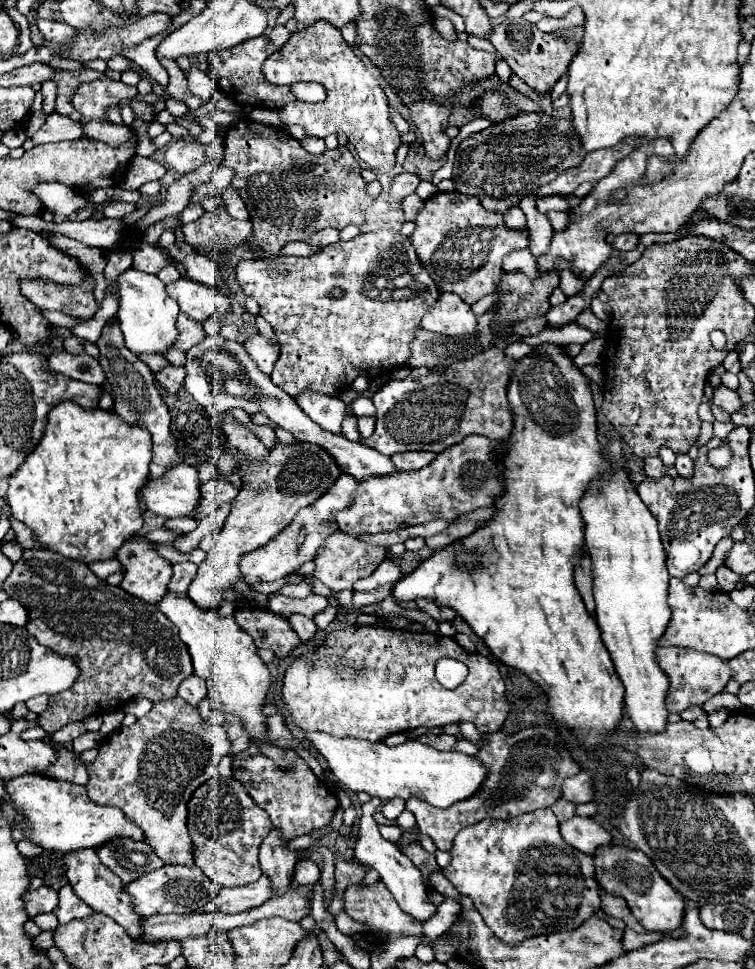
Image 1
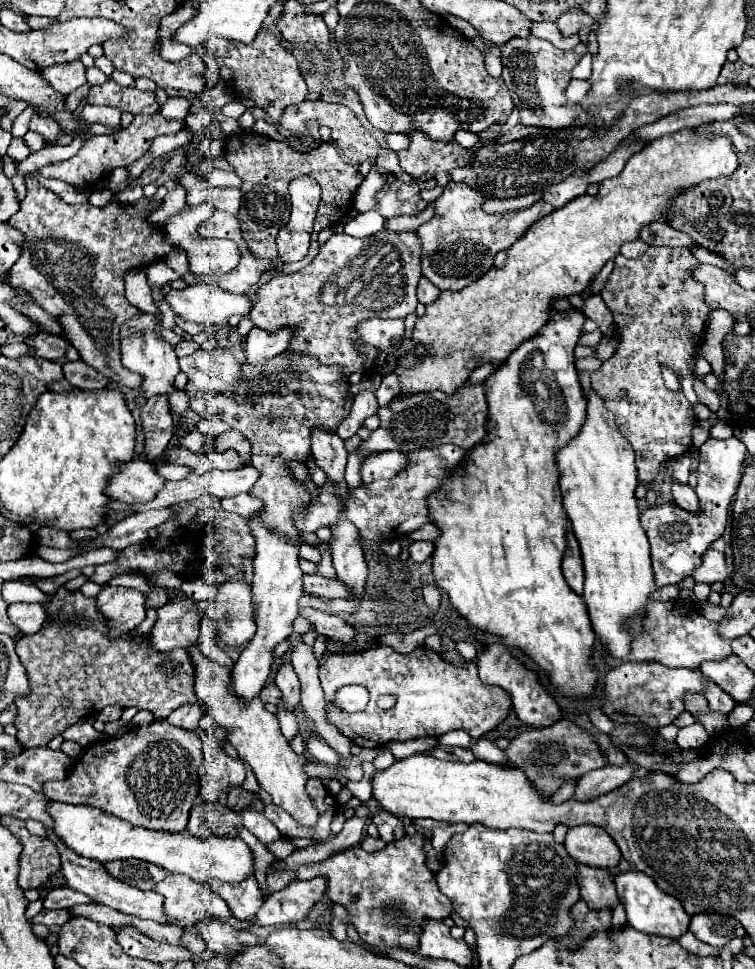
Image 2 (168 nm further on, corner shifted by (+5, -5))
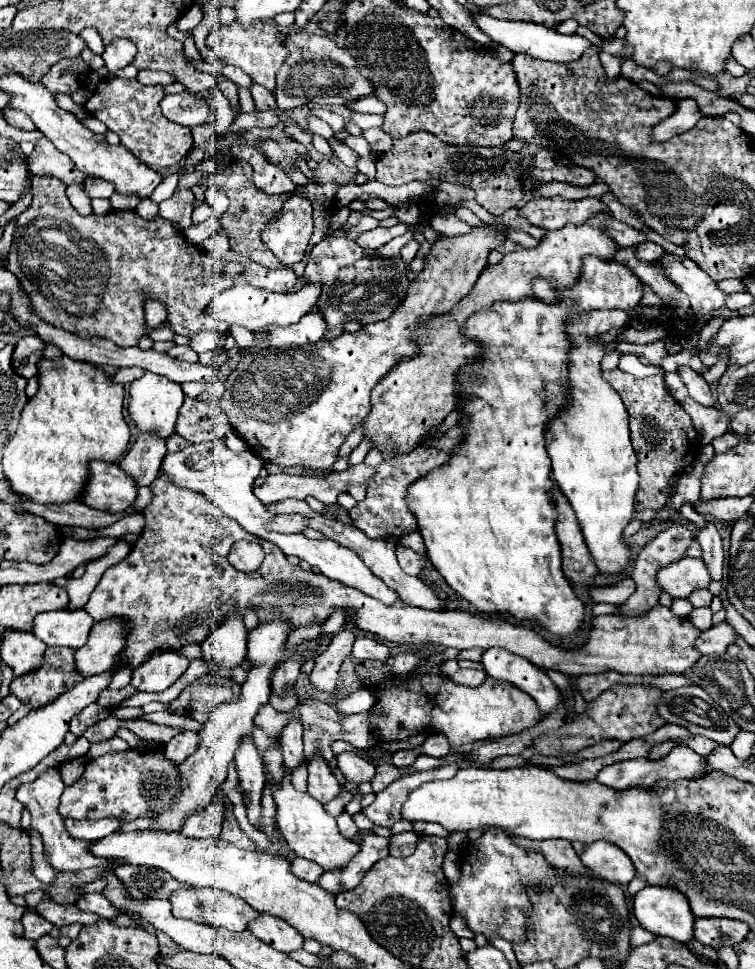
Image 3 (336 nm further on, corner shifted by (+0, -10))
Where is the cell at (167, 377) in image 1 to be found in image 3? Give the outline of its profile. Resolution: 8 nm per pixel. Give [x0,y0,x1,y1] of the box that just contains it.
[120,431,166,485]

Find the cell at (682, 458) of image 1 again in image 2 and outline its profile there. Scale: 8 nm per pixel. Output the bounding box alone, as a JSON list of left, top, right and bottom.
[673,482,699,512]

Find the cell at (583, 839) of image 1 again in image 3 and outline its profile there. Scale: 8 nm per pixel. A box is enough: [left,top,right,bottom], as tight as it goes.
[580,841,636,885]

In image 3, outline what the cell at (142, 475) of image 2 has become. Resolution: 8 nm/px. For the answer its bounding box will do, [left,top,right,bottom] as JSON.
[82,461,138,513]

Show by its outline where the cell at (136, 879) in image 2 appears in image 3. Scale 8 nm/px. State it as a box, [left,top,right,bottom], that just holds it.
[116,865,184,899]

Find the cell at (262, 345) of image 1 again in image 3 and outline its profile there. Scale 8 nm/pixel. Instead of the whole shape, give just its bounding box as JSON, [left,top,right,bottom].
[266,311,324,347]

